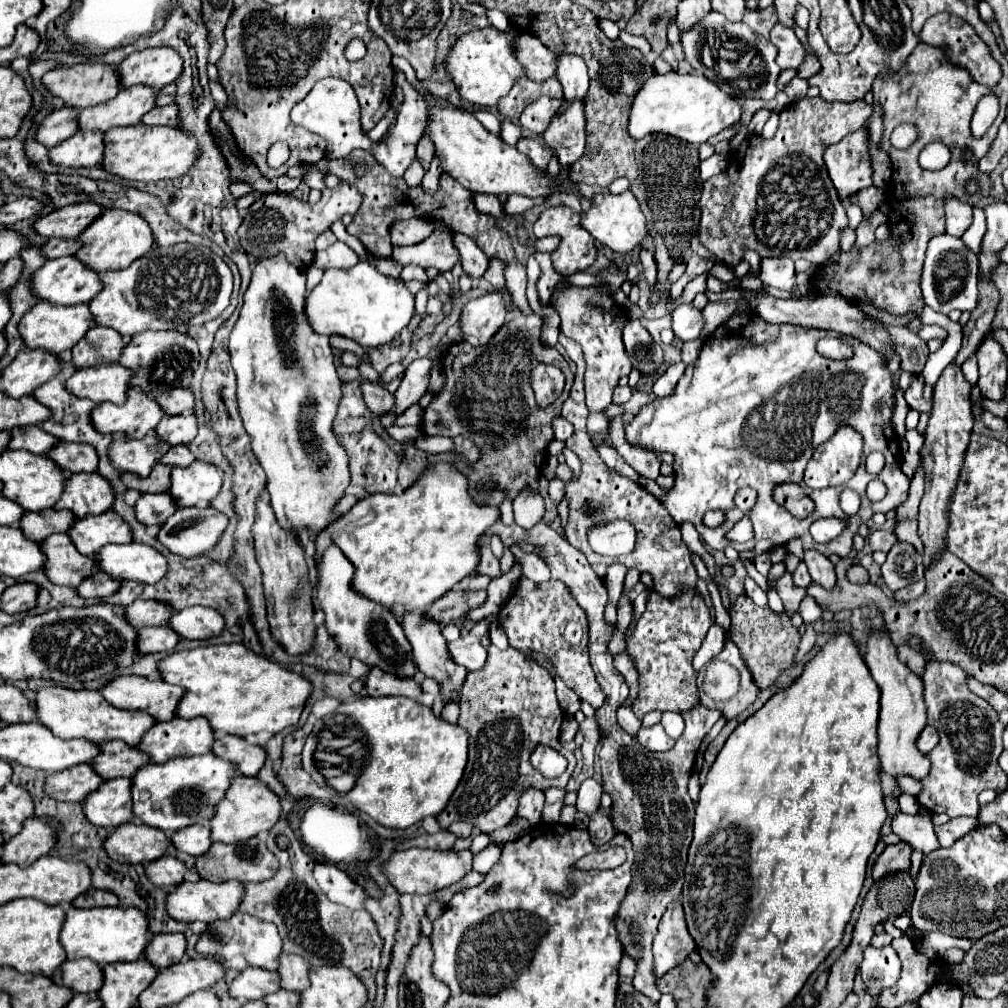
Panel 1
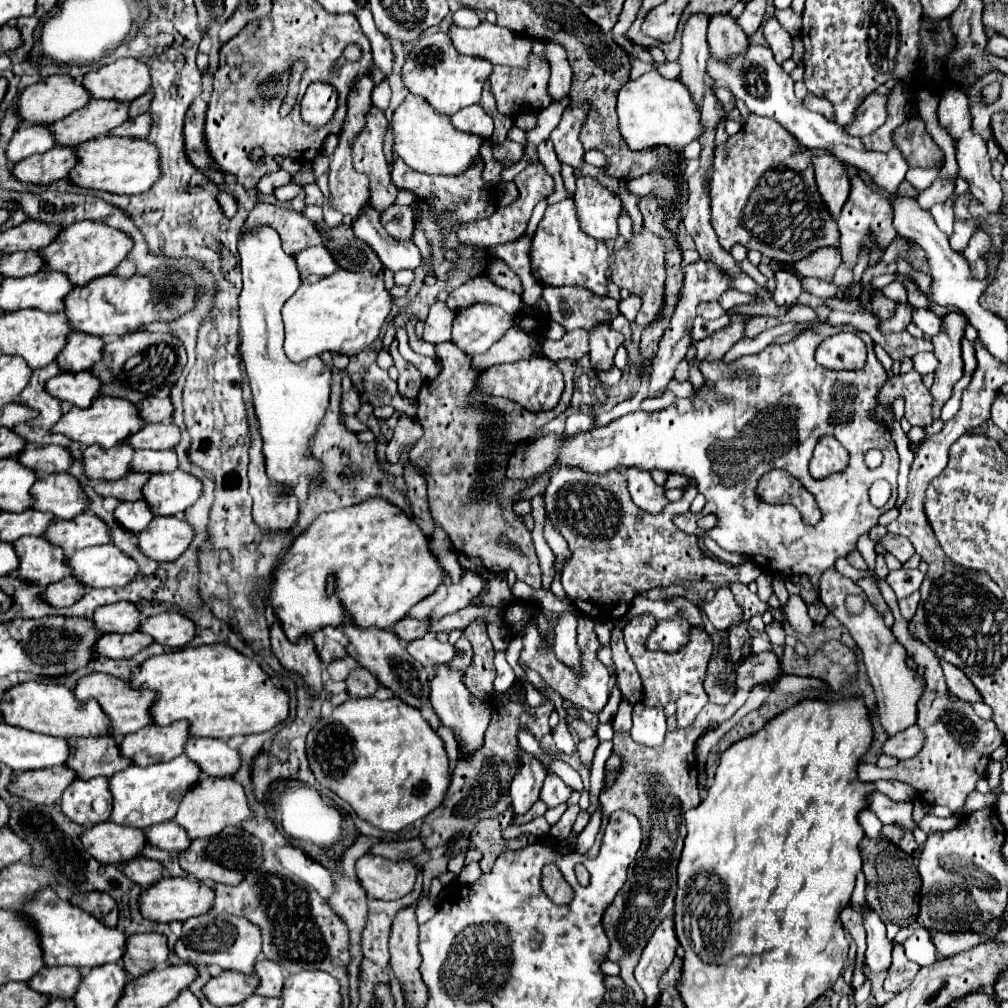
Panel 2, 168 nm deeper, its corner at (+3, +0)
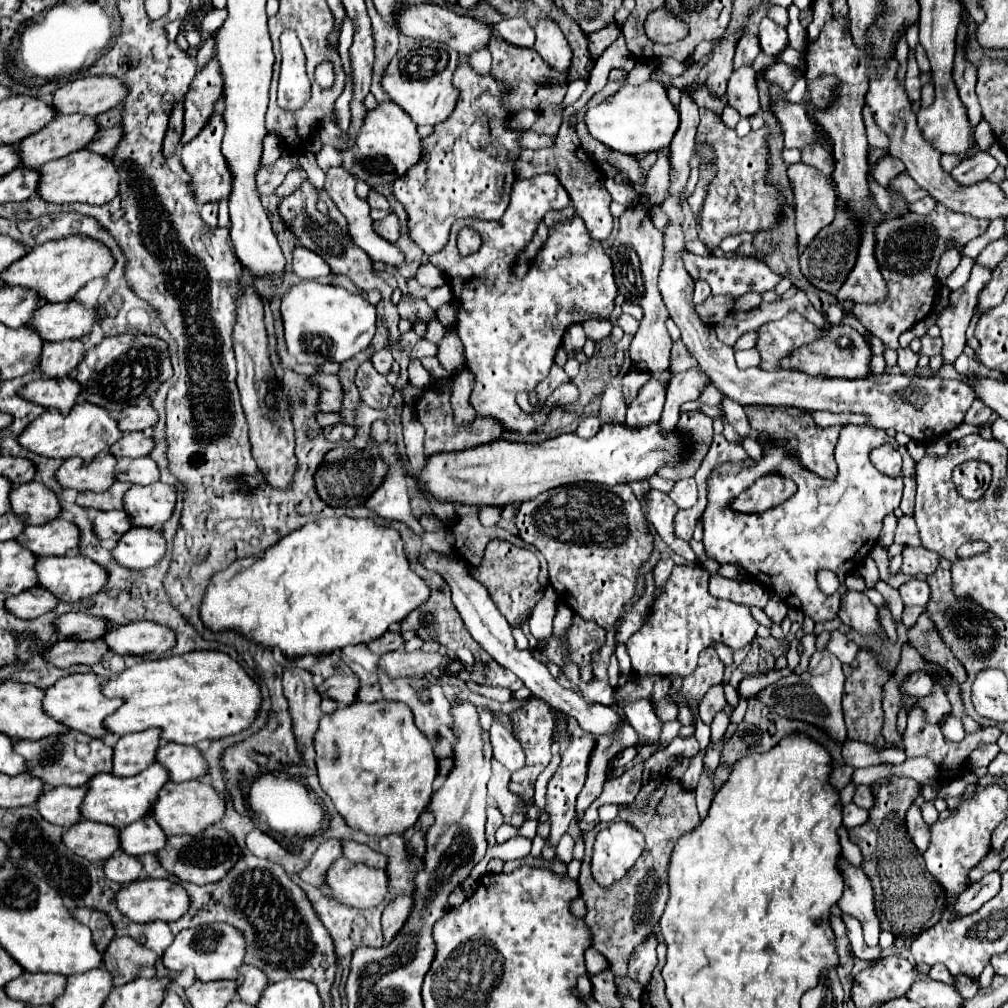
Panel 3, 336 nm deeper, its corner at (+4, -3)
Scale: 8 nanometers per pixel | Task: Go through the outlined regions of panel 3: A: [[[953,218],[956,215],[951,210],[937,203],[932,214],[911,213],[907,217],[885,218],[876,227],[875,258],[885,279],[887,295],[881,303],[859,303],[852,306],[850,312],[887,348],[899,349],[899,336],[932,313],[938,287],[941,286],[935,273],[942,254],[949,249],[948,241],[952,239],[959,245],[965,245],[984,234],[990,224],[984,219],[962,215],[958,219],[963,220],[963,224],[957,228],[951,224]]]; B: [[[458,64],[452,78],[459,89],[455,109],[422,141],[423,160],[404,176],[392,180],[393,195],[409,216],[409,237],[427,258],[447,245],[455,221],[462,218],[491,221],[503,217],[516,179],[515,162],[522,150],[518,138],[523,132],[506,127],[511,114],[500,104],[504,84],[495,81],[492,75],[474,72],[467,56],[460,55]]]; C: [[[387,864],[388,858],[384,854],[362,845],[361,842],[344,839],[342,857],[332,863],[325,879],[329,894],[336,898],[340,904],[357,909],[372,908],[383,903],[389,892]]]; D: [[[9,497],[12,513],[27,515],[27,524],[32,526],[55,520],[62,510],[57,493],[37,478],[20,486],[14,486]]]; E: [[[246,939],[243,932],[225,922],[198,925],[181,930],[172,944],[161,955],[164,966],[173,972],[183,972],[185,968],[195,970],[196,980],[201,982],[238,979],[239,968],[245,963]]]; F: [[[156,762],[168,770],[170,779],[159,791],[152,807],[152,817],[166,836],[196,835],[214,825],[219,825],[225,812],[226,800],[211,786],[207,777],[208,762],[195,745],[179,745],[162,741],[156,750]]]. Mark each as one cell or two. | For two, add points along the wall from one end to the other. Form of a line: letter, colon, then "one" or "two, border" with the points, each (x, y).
A: one
B: one
C: two, border (342, 857), (362, 862), (375, 868), (385, 868)
D: one
E: one
F: two, border (204, 778), (178, 782), (170, 781)

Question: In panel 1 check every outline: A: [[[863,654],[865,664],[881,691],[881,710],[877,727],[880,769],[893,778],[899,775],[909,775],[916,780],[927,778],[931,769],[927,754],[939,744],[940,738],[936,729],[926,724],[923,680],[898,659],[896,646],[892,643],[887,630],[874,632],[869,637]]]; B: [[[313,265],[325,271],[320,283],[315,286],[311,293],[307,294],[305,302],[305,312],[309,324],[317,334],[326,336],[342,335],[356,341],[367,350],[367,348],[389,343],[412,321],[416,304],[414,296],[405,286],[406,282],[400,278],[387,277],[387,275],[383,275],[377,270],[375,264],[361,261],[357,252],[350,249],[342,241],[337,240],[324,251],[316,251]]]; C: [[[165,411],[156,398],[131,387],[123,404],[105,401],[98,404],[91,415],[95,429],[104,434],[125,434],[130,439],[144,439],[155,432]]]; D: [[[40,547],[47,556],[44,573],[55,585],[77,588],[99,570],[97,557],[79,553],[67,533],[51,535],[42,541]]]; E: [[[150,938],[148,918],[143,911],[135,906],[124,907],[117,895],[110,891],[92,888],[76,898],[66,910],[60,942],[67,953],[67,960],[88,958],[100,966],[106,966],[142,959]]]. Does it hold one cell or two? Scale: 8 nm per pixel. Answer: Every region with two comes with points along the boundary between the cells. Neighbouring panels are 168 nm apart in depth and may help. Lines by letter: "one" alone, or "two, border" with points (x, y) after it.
A: two, border (925, 723), (918, 734), (916, 746), (926, 754)
B: two, border (360, 260), (348, 268), (332, 267), (324, 270)
C: one
D: one
E: two, border (119, 905), (95, 906), (72, 906)

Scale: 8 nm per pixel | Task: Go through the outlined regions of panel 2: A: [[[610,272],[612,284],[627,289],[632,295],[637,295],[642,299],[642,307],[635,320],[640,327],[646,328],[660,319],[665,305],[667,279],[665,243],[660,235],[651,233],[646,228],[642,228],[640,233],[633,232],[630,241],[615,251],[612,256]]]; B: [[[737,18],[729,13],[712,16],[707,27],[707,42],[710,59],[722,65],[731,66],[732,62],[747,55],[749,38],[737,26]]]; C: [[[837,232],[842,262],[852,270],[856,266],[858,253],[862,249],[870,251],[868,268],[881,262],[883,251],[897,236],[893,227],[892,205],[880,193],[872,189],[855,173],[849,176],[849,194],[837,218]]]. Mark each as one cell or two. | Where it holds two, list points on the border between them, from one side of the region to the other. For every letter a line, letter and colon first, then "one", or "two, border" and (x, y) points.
A: one
B: one
C: one

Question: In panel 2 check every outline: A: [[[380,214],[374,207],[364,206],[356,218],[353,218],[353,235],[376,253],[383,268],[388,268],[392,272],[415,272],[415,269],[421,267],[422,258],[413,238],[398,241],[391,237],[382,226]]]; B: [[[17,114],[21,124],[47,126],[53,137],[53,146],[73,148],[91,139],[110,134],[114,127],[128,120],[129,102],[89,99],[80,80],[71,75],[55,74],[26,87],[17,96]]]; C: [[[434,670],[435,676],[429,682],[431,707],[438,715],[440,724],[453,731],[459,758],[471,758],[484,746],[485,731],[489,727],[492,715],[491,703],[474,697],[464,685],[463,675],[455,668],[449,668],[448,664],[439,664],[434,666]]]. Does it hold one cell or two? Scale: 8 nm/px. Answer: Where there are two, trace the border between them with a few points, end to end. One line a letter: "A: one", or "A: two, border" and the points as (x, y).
A: one
B: two, border (91, 100), (57, 121), (46, 125)
C: one

